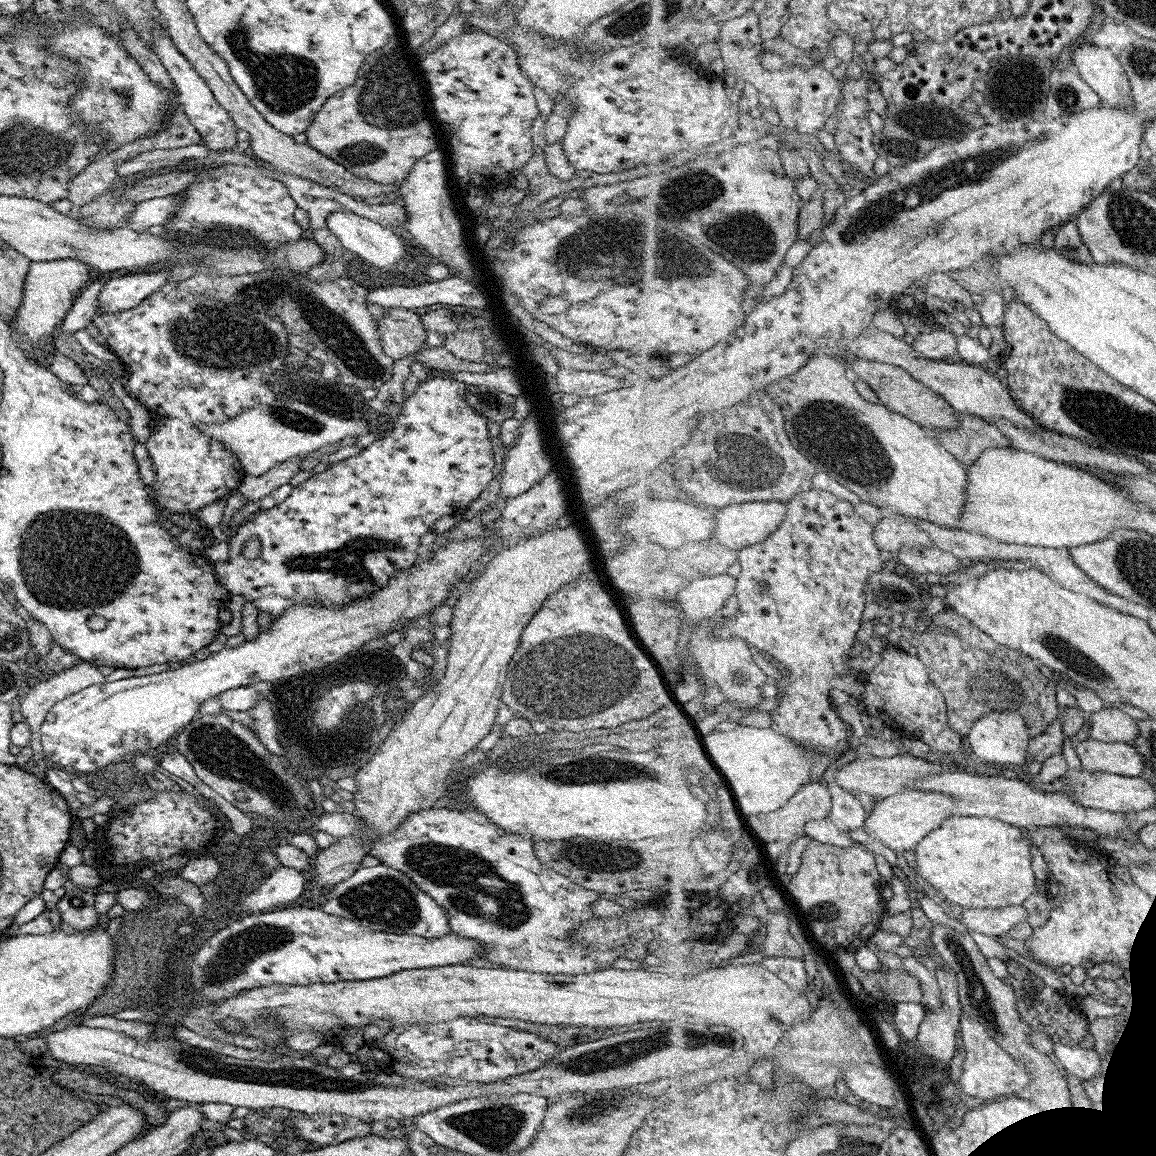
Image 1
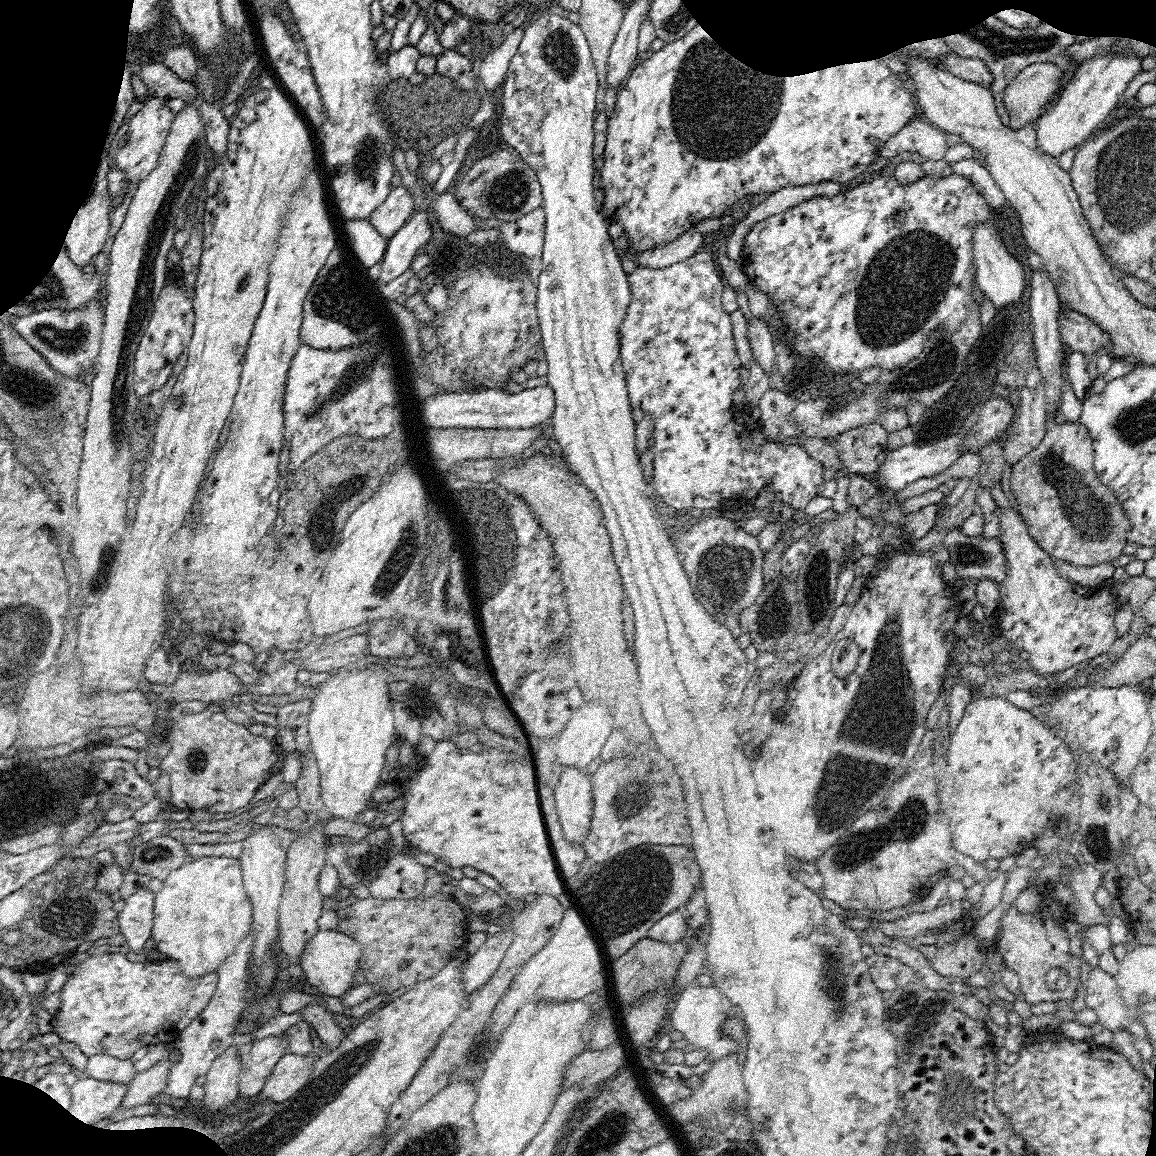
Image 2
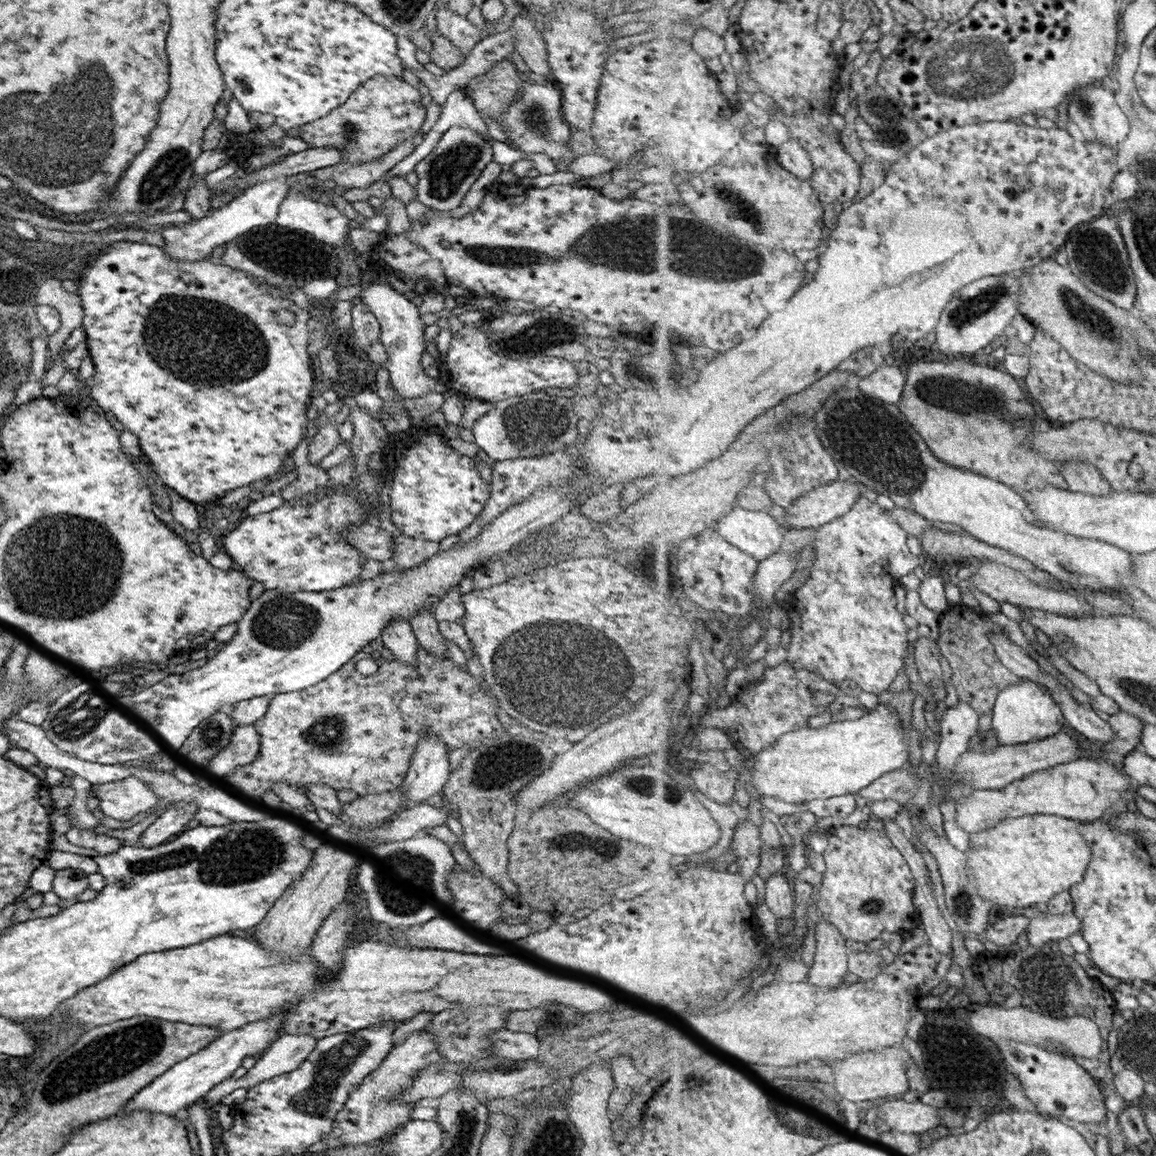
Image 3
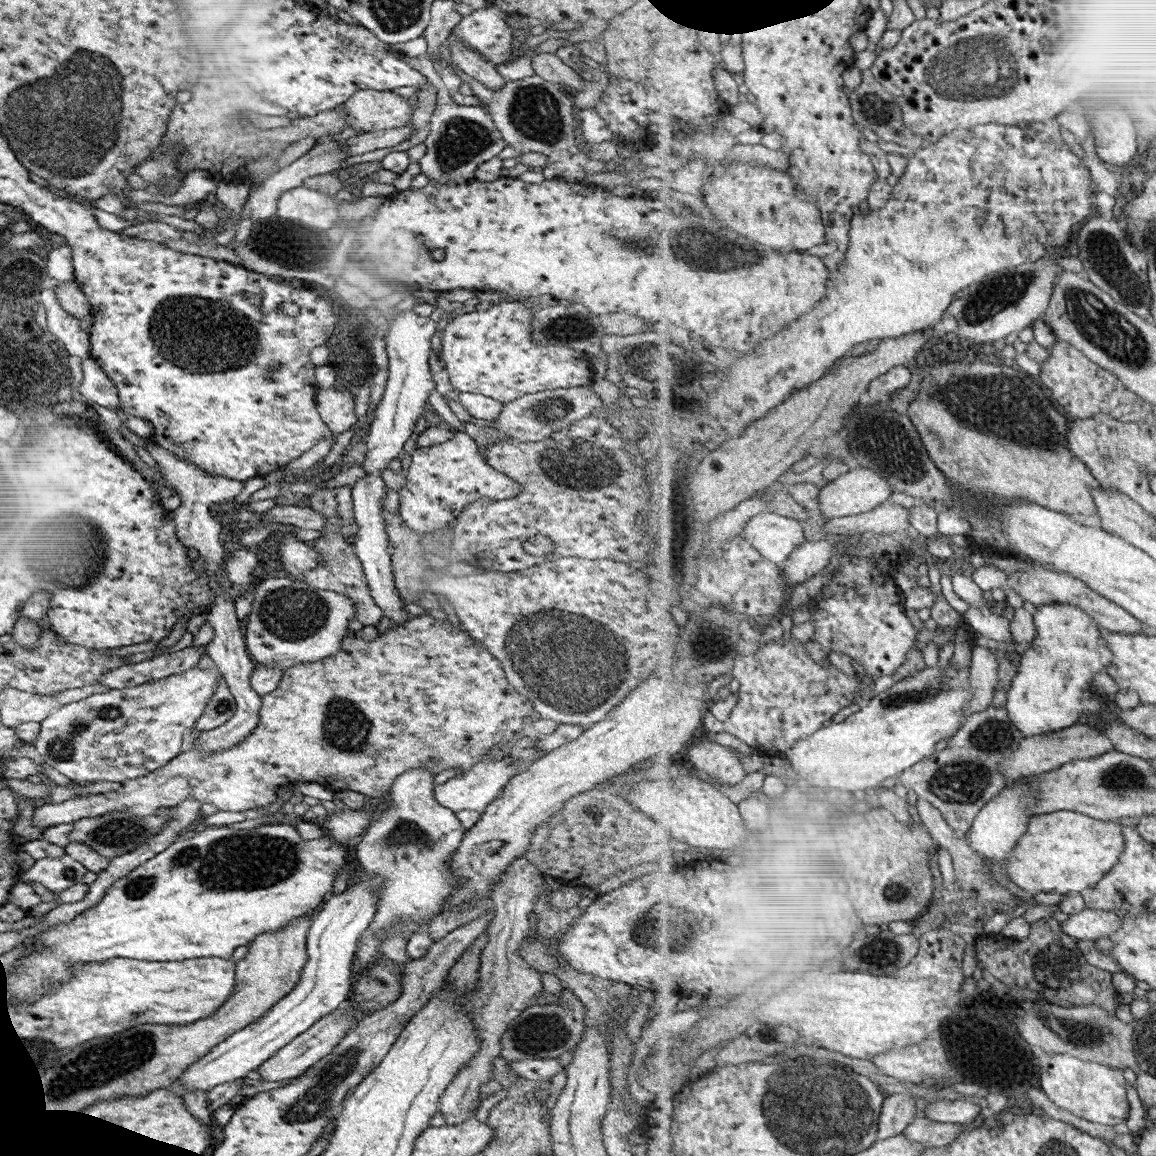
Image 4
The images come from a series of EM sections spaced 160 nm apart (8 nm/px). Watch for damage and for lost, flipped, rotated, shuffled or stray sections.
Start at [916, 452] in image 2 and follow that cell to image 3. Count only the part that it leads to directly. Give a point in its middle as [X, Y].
[401, 333]

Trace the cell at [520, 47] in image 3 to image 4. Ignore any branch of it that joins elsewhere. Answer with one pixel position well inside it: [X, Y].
[549, 67]

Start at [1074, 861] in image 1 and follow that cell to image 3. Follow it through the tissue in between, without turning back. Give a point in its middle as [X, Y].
[1133, 926]

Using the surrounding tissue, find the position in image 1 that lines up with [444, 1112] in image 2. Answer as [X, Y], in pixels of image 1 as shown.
[1129, 574]

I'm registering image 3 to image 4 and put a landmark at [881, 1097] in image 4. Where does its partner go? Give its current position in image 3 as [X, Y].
[873, 1110]

